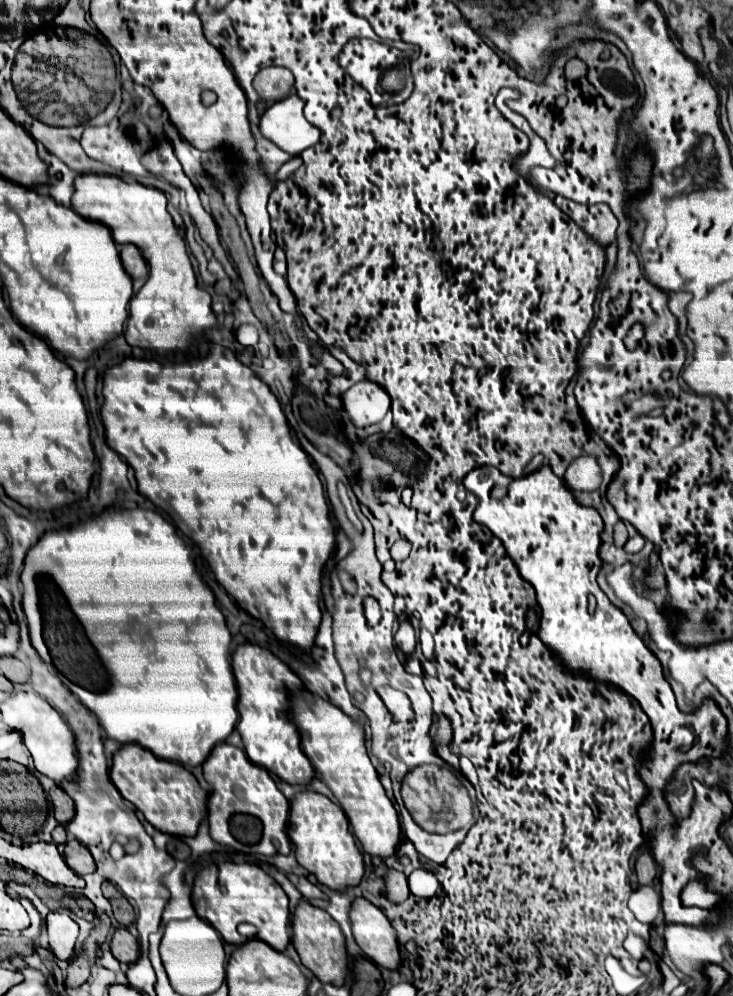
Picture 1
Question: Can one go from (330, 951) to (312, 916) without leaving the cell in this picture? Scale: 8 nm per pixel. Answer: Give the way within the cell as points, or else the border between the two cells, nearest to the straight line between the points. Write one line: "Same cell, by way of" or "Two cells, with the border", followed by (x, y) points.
Same cell, by way of (315, 935)

